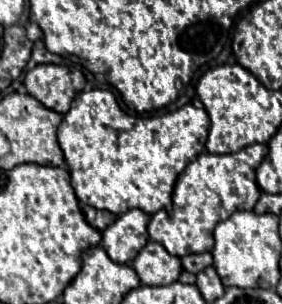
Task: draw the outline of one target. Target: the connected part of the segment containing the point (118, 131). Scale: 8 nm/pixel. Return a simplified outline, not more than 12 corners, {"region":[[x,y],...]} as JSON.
{"region":[[77,95],[57,137],[81,203],[169,211],[209,115]]}

